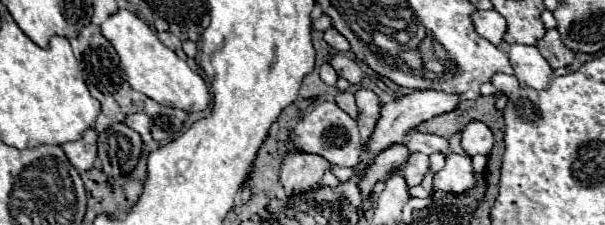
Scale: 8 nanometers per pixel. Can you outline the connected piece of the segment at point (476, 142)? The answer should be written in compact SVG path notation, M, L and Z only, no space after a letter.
M472 121L462 129L462 149L466 151L466 155L488 155L492 149L492 131L480 123L480 121Z

